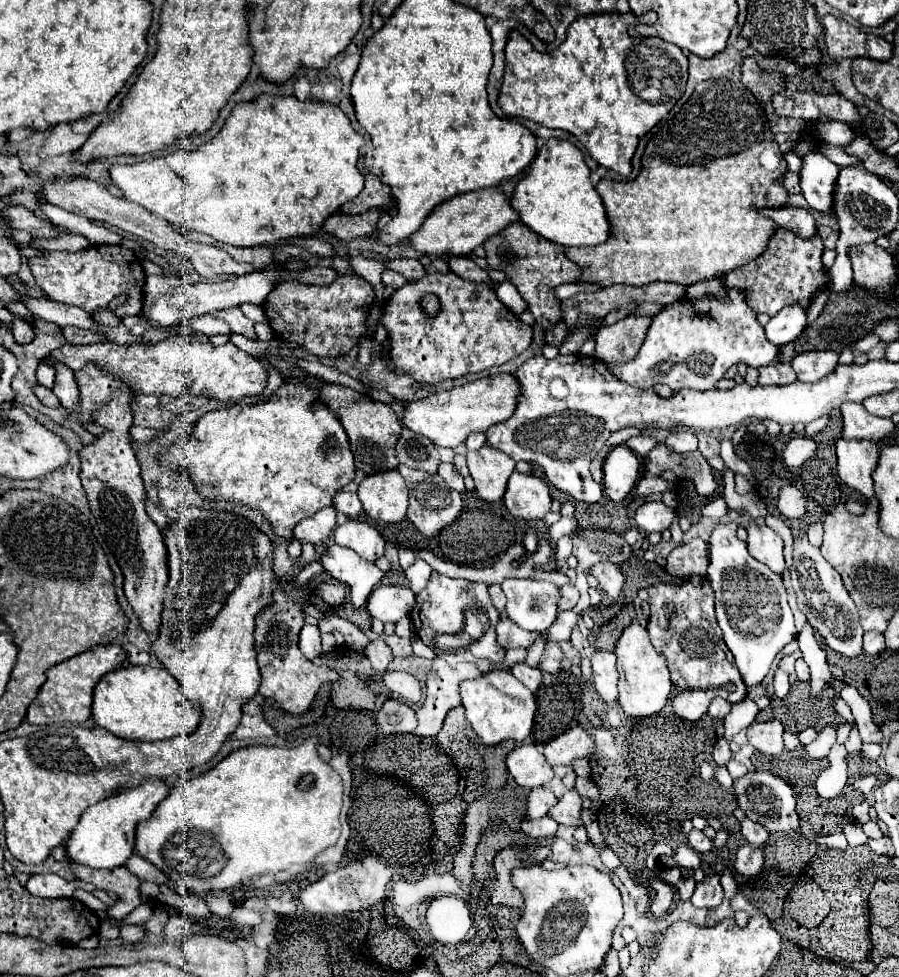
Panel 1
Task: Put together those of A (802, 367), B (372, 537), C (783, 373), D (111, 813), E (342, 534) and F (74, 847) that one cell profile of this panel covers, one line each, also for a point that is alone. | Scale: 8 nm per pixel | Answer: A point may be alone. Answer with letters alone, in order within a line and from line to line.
A
B E
C
D F

